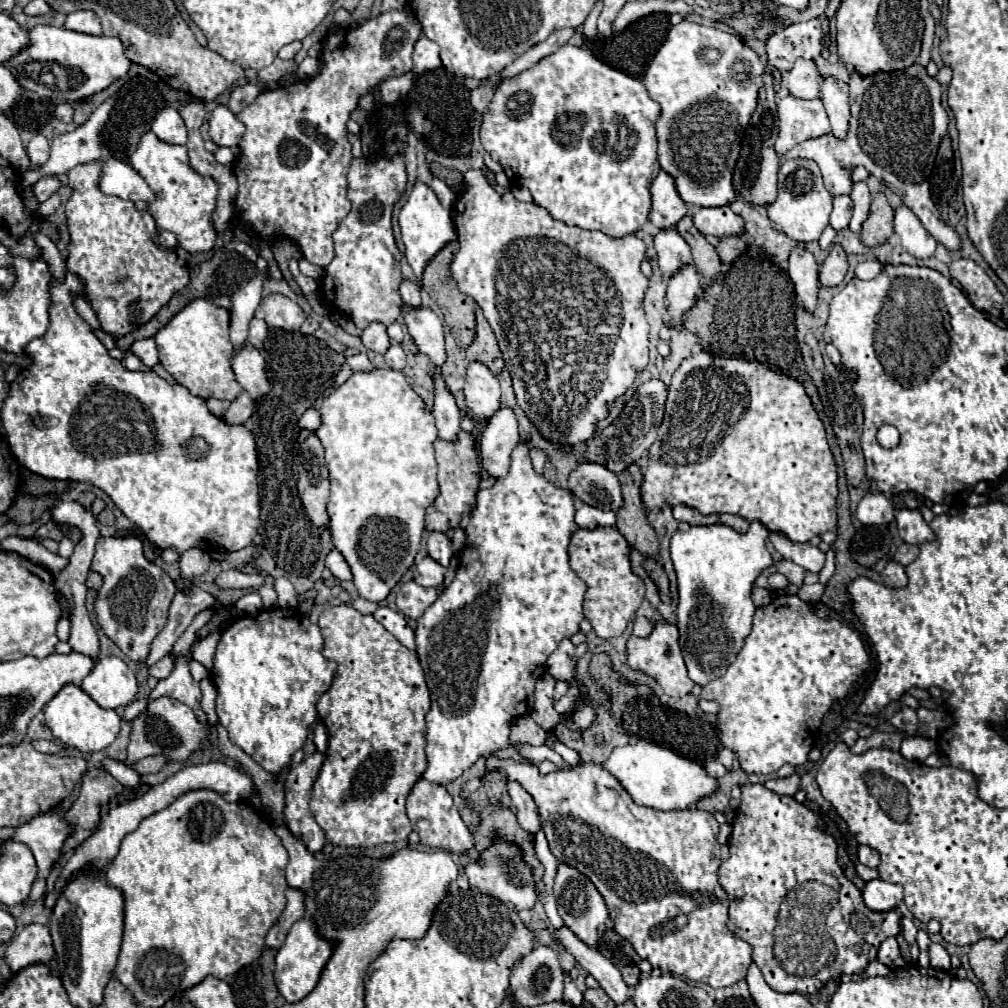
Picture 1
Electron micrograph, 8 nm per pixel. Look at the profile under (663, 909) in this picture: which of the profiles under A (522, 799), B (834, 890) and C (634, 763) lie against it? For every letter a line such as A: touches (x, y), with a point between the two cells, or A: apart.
A: touches (531, 798)
B: touches (728, 914)
C: touches (633, 799)

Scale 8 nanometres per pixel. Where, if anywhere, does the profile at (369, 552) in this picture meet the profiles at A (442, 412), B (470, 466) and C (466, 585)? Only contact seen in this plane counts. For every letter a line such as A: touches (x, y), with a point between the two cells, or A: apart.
A: touches (434, 423)
B: touches (437, 482)
C: apart

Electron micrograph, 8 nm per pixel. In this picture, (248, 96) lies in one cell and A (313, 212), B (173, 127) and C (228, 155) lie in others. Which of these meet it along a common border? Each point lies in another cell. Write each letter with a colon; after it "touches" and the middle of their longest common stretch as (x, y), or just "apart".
A: touches (251, 103)
B: apart
C: apart

